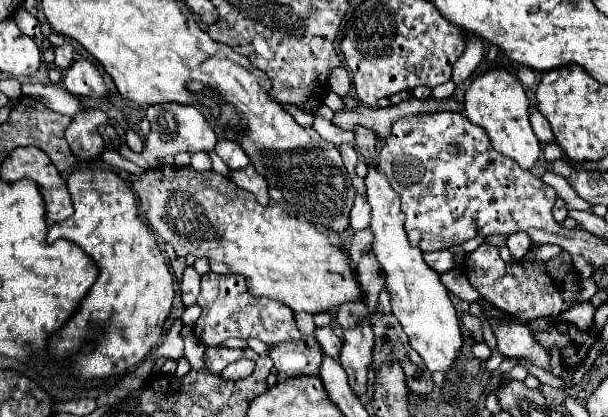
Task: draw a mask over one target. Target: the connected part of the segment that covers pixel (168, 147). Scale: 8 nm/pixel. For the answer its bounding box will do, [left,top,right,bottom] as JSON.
[125,103,230,176]

